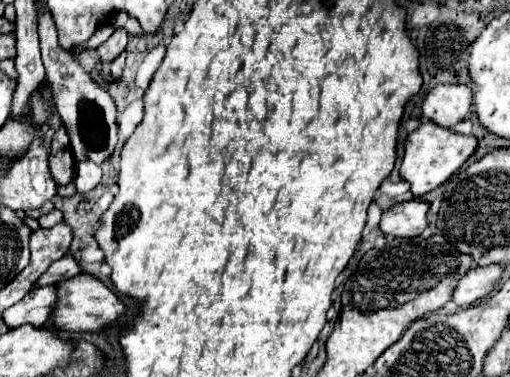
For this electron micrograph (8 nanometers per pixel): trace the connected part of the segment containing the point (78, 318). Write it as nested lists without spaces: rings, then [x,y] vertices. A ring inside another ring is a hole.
[[[79,274],[59,282],[59,300],[53,310],[53,322],[57,328],[67,332],[101,332],[117,322],[125,312],[127,306],[101,280],[93,278],[91,274]]]

